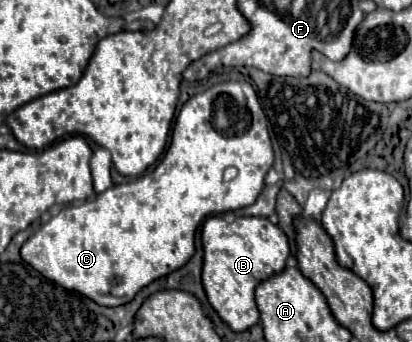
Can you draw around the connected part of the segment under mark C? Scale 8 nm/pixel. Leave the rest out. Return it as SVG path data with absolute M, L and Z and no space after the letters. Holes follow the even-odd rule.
M225 81L191 97L179 111L171 145L161 163L131 183L113 185L95 199L63 207L39 231L25 241L21 257L43 277L65 289L77 291L99 305L119 307L129 303L143 287L183 267L195 253L195 231L209 215L253 205L263 189L267 171L273 167L273 147L267 117L255 89L245 81ZM111 295L121 299L97 299Z

